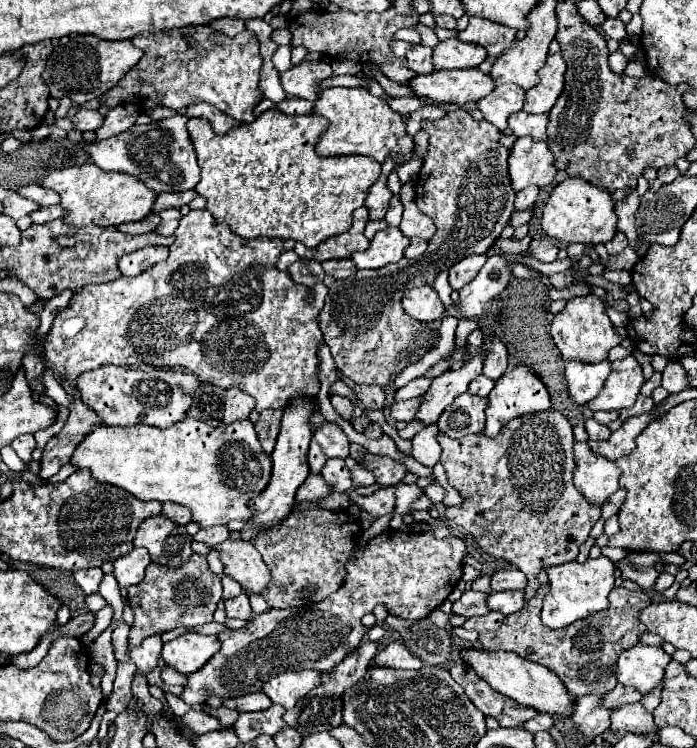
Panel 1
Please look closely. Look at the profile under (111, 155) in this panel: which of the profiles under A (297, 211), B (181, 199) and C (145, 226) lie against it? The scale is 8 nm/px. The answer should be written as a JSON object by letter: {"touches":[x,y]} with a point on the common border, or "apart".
{"A":{"touches":[194,153]},"B":{"touches":[176,192]},"C":"apart"}

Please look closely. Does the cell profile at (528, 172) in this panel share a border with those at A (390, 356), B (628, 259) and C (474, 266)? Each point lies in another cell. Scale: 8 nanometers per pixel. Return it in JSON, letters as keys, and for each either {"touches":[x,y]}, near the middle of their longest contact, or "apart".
{"A":{"touches":[508,173]},"B":"apart","C":"apart"}

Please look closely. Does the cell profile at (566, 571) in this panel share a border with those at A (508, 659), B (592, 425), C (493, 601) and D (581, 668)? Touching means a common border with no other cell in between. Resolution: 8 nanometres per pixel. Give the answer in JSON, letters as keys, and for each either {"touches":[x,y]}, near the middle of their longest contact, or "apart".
{"A":"apart","B":"apart","C":"apart","D":{"touches":[574,620]}}

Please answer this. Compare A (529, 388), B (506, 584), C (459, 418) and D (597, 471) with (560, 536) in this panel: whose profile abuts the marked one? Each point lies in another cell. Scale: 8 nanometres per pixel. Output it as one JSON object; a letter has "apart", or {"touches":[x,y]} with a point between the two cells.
{"A":{"touches":[513,419]},"B":{"touches":[521,571]},"C":{"touches":[458,438]},"D":{"touches":[575,485]}}

